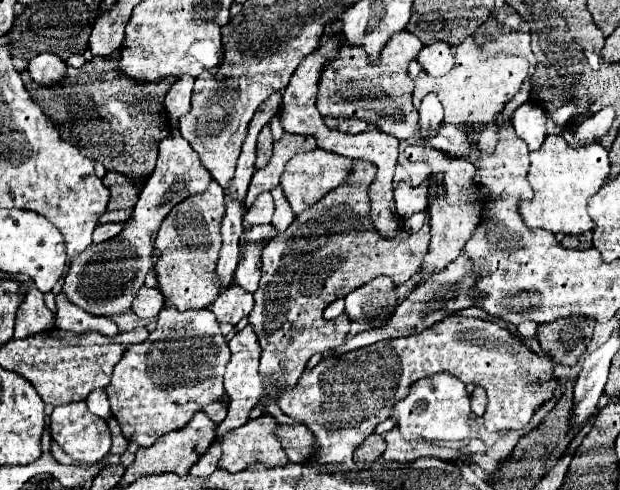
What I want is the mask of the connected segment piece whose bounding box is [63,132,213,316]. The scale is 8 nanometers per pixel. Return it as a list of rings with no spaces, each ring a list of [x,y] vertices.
[[[173,132],[171,136],[161,140],[157,166],[153,170],[153,176],[147,178],[125,230],[107,242],[91,244],[71,260],[63,284],[63,294],[71,300],[71,304],[95,316],[113,316],[127,312],[135,300],[137,290],[143,286],[153,260],[153,230],[159,230],[163,218],[181,200],[195,196],[197,192],[205,192],[209,180],[213,180],[209,170],[201,164],[197,152],[187,144],[185,138],[181,138],[179,132]]]

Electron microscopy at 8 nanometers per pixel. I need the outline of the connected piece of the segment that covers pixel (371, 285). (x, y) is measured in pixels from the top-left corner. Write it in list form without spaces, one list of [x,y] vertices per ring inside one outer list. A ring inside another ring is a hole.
[[[375,278],[345,296],[345,312],[351,320],[369,322],[379,328],[397,308],[395,284],[389,278]]]

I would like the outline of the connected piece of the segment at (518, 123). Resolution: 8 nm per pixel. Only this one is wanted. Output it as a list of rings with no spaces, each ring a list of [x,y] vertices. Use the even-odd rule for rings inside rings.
[[[525,102],[514,111],[512,119],[515,119],[513,125],[517,136],[525,140],[531,150],[537,150],[547,136],[543,108],[535,102]]]

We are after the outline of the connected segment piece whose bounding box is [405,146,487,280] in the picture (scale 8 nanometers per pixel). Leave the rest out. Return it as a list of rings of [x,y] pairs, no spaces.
[[[407,146],[405,148],[407,154],[411,156],[411,160],[423,160],[431,166],[431,172],[443,174],[445,180],[445,196],[435,198],[429,206],[429,216],[431,216],[431,248],[423,260],[423,272],[415,274],[415,280],[425,280],[435,272],[441,272],[447,264],[451,264],[463,250],[465,242],[473,236],[473,230],[477,228],[479,220],[481,220],[481,212],[485,206],[485,196],[487,190],[479,188],[473,182],[475,176],[475,166],[467,160],[461,158],[451,158],[445,152],[433,150],[429,146]]]

